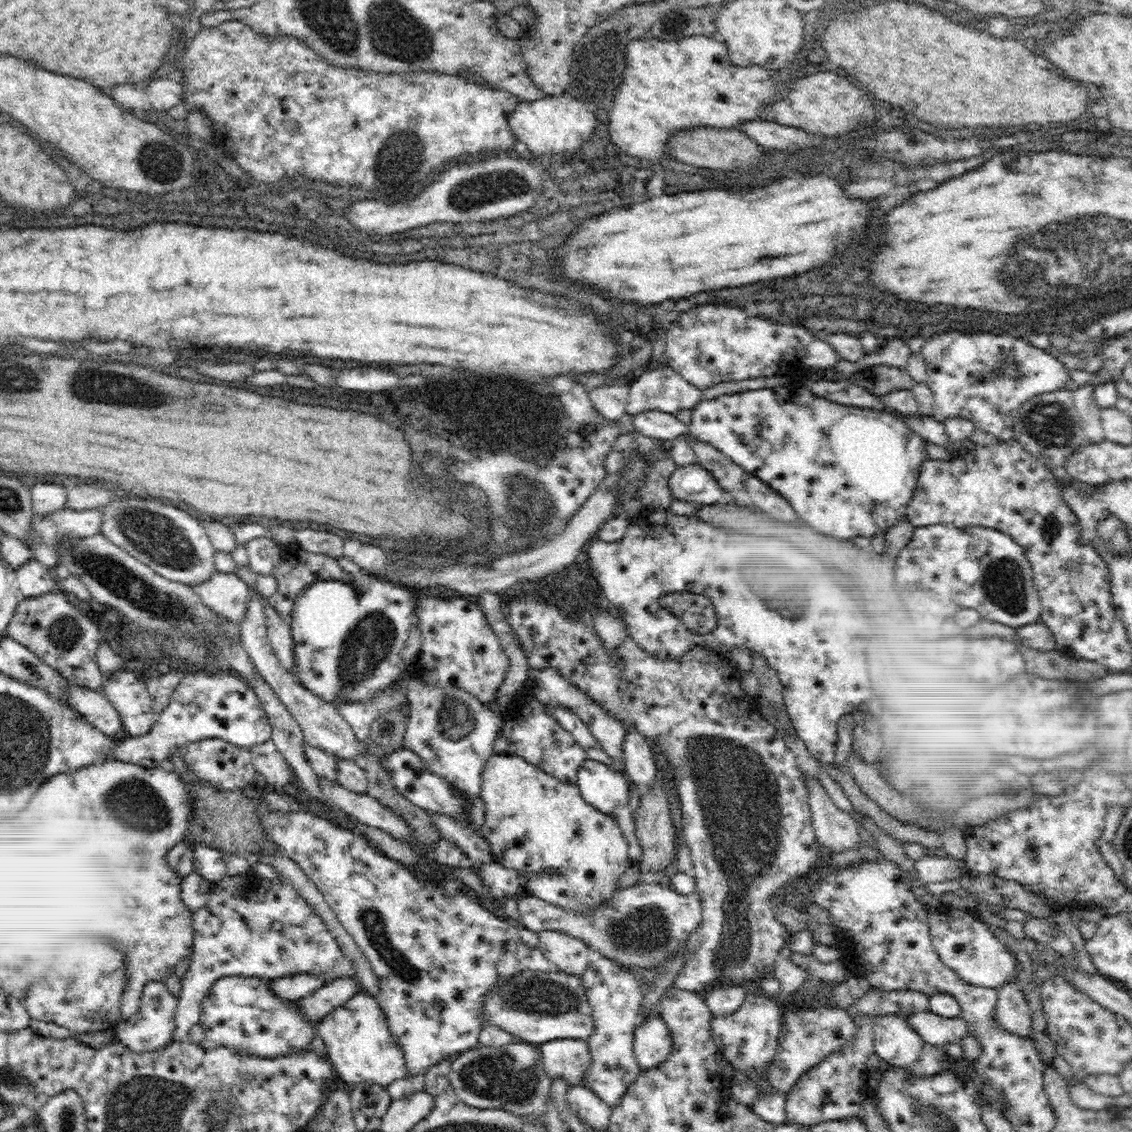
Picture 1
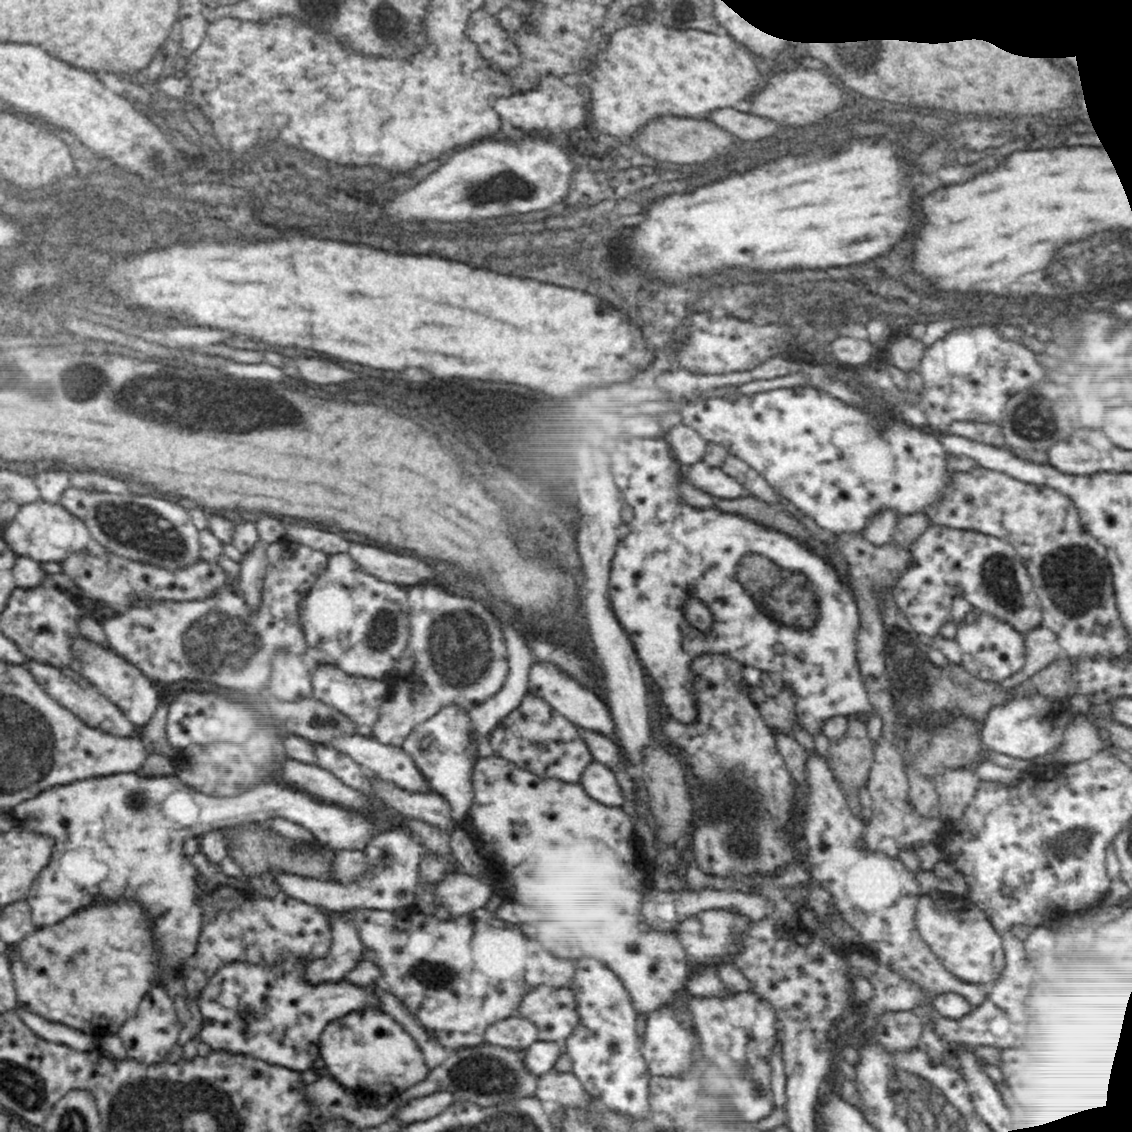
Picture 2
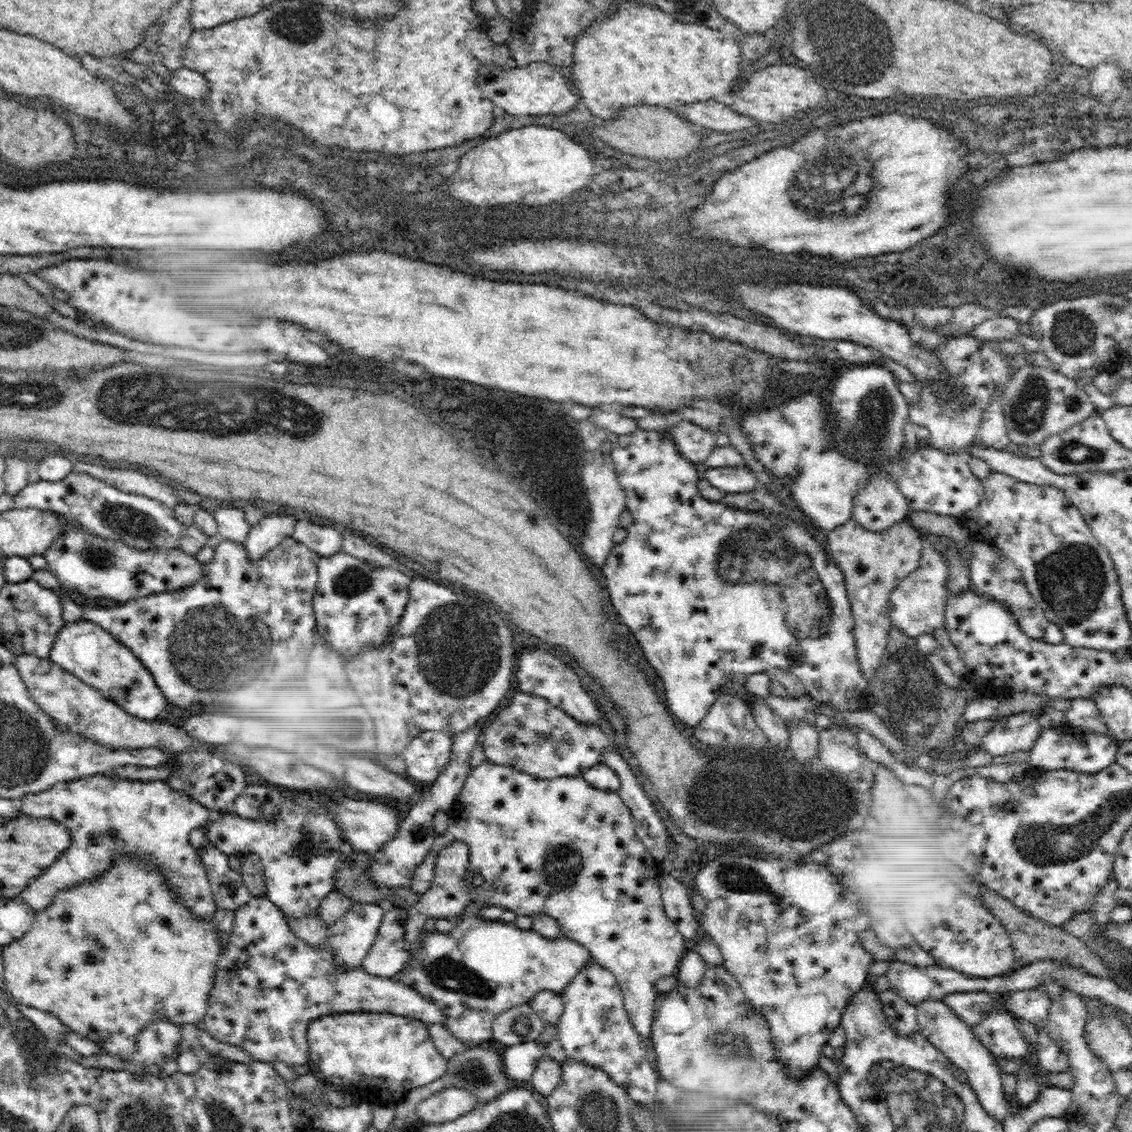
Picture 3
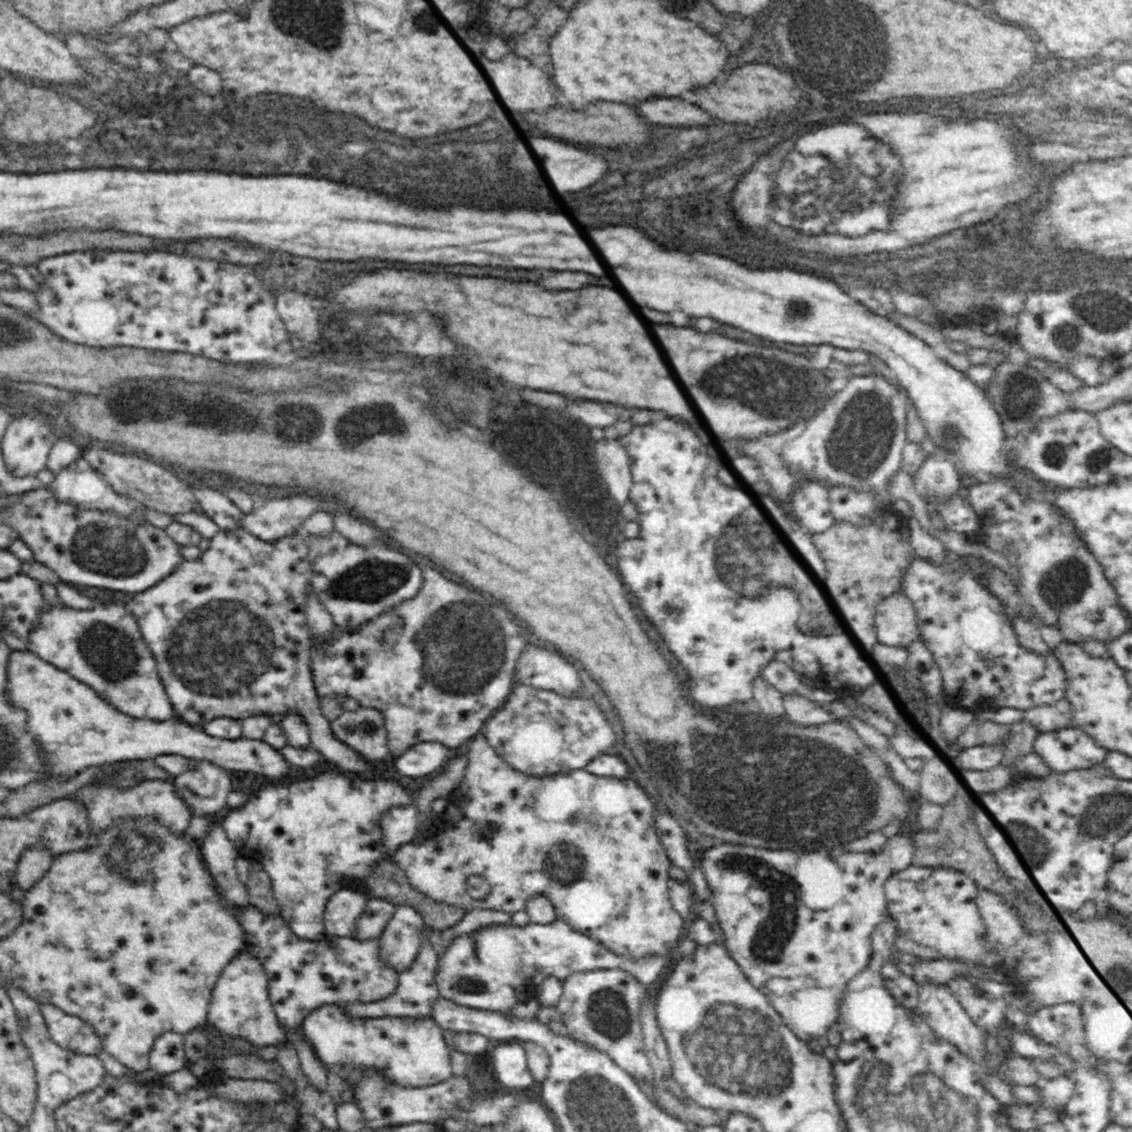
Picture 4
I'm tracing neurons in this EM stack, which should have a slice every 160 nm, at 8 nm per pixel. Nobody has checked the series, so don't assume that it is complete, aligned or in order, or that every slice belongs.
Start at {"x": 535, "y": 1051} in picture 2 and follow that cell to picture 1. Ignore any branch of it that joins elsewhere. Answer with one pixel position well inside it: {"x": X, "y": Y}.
{"x": 568, "y": 1060}

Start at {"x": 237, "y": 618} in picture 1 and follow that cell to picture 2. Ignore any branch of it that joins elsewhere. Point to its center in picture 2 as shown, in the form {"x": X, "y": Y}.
{"x": 102, "y": 575}

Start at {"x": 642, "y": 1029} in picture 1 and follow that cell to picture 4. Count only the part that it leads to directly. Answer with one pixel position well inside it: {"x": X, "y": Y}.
{"x": 729, "y": 1049}

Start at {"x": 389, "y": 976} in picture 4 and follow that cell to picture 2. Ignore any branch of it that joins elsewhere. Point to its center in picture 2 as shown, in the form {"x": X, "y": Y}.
{"x": 270, "y": 1012}

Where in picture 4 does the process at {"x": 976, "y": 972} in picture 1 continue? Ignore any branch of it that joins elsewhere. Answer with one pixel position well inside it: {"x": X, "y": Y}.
{"x": 934, "y": 906}

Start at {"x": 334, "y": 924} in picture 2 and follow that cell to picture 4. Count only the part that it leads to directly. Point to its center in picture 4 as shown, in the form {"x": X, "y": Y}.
{"x": 374, "y": 919}

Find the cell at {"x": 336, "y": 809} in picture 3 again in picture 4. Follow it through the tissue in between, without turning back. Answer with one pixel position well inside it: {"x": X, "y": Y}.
{"x": 399, "y": 826}

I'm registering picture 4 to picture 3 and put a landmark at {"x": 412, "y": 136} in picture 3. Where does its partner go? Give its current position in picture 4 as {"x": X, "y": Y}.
{"x": 420, "y": 130}

